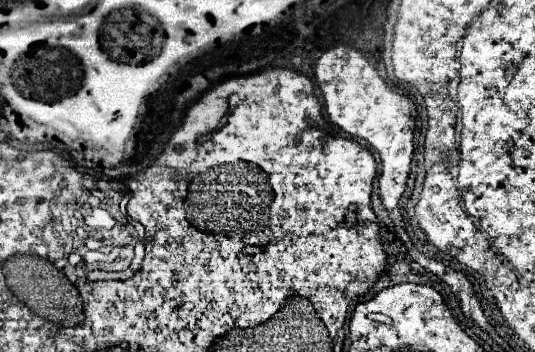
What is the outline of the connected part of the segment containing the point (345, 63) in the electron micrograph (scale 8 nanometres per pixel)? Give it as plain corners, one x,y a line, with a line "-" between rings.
340,45
340,47
328,49
316,61
314,71
316,71
316,81
322,91
326,113
328,113
330,121
334,125
338,125
340,129
344,129
354,139
362,139
370,147
376,149
380,163
382,163
380,179
378,179
380,199
396,225
396,235
406,243
412,259
436,275
436,261
428,259
426,255
422,255
420,251
414,249
414,245
410,243
410,237
404,229
404,221
402,221
402,215
398,209
398,201
406,191
406,181
410,175
412,153
414,153
414,141
412,141
412,137
414,137
412,135
414,133
414,113
412,113
414,105
412,105
412,101
408,97
396,93
394,89
390,89
384,83
384,79
378,75
378,71
368,63
368,59
364,59
364,55
360,51
356,51
354,47

